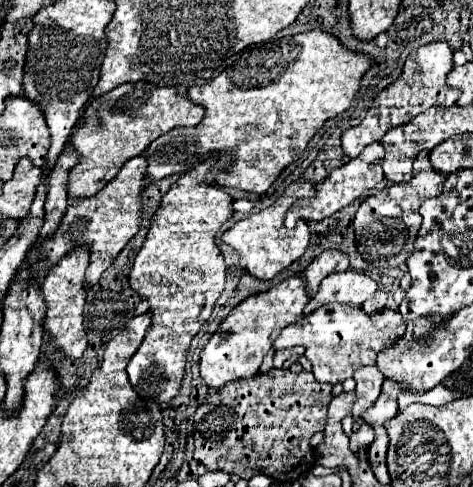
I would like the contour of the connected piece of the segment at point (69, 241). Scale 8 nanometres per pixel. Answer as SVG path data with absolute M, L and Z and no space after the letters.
M135 156L123 164L119 170L119 176L111 180L103 190L99 190L95 196L77 200L75 204L69 204L67 214L63 216L55 236L43 244L43 252L47 252L47 260L43 266L35 268L35 280L39 282L45 278L47 270L57 264L71 248L75 246L89 246L91 250L91 264L87 268L85 284L93 286L101 274L113 264L117 254L123 250L123 246L137 234L141 224L141 208L143 208L143 190L145 190L145 174L147 174L147 158Z

